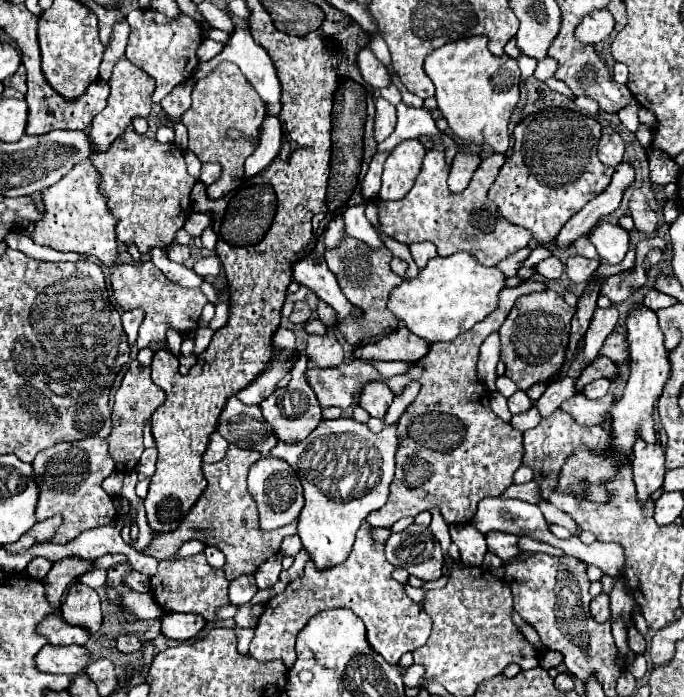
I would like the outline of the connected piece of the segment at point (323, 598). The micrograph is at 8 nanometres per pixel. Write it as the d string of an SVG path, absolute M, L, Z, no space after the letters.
M362 525L350 557L332 567L318 571L312 561L306 563L304 575L294 583L288 583L284 593L272 597L258 619L254 629L254 639L250 643L250 655L258 661L282 659L290 667L296 659L294 641L298 631L308 623L310 617L332 607L352 607L356 615L364 621L368 631L368 641L376 653L380 653L388 663L398 663L406 651L414 651L426 643L432 631L432 619L426 615L422 605L408 599L398 581L392 579L394 567L384 557L384 545L370 539L370 525Z

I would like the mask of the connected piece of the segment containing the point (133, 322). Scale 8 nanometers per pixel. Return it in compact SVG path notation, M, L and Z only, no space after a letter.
M140 309L122 313L122 325L124 325L124 331L126 331L126 335L128 335L128 343L130 343L132 347L136 345L136 333L138 333L140 323L142 323L142 311L140 311Z

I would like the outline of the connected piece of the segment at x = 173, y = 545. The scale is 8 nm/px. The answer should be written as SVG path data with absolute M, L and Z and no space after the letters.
M230 445L224 461L204 463L202 473L204 479L208 481L208 487L198 497L196 505L192 505L192 509L180 519L176 531L164 533L156 541L152 541L152 557L166 559L168 555L176 553L184 541L198 539L204 545L214 545L224 553L226 564L222 569L226 573L226 579L232 581L238 575L254 573L262 561L276 555L280 551L282 539L286 535L296 533L296 523L290 523L282 529L268 533L262 533L258 529L258 511L252 495L246 489L246 475L248 467L256 463L260 457L262 455L256 453L254 449L240 449L238 445Z

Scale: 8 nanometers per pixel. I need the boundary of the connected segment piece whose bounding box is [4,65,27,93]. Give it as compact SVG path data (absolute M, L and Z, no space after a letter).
M22 65L18 67L18 71L16 71L16 75L12 75L10 79L4 81L4 86L18 89L20 93L26 93L27 91L26 71L24 71L24 67L22 67Z

